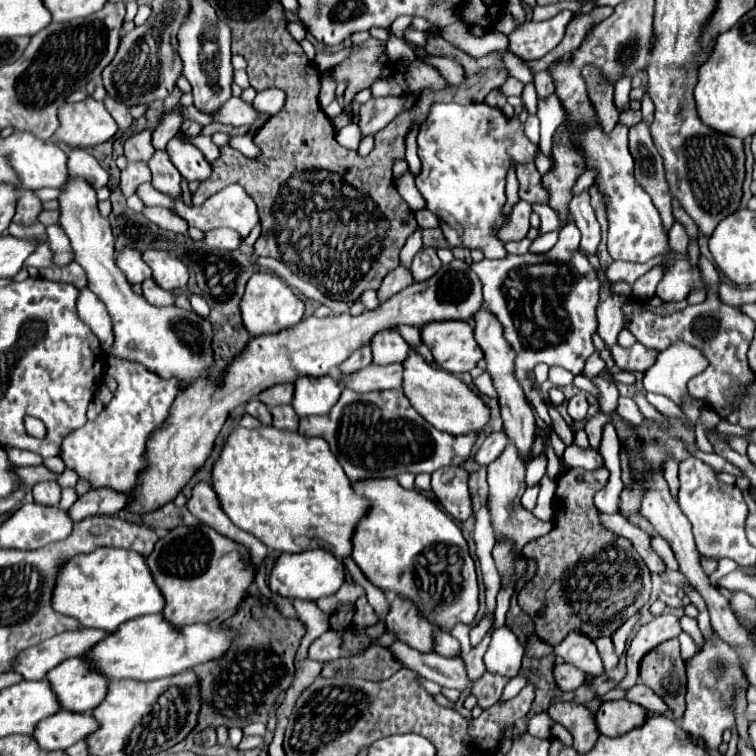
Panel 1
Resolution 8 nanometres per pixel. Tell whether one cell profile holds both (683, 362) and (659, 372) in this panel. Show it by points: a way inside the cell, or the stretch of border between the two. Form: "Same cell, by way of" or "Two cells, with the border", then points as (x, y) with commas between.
Same cell, by way of (671, 361)

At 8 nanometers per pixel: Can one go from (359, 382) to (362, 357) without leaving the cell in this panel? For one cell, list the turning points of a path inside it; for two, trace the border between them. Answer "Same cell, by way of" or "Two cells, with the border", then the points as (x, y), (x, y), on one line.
Two cells, with the border (338, 372), (342, 372), (347, 375), (350, 373), (359, 372), (360, 369), (368, 368), (371, 364), (373, 364)

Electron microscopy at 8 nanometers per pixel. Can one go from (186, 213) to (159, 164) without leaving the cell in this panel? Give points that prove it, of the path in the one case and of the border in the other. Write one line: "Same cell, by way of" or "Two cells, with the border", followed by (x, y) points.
Two cells, with the border (151, 182), (154, 189), (171, 197), (173, 200), (180, 200), (182, 198)

